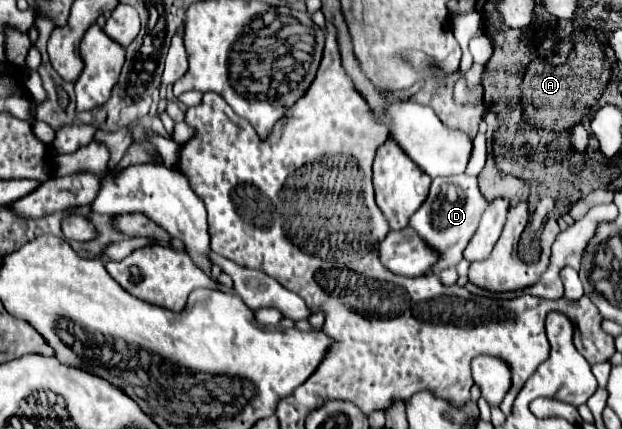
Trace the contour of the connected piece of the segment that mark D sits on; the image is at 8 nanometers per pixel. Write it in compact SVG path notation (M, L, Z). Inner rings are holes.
M458 174L458 176L446 176L446 178L432 180L428 198L408 222L408 226L414 228L414 232L418 232L422 240L426 240L426 244L434 244L434 248L442 252L442 260L438 260L438 264L434 264L434 268L430 270L432 274L440 274L442 270L456 266L462 260L462 252L466 244L470 242L474 230L478 228L480 216L486 210L486 206L488 202L480 194L474 176Z

